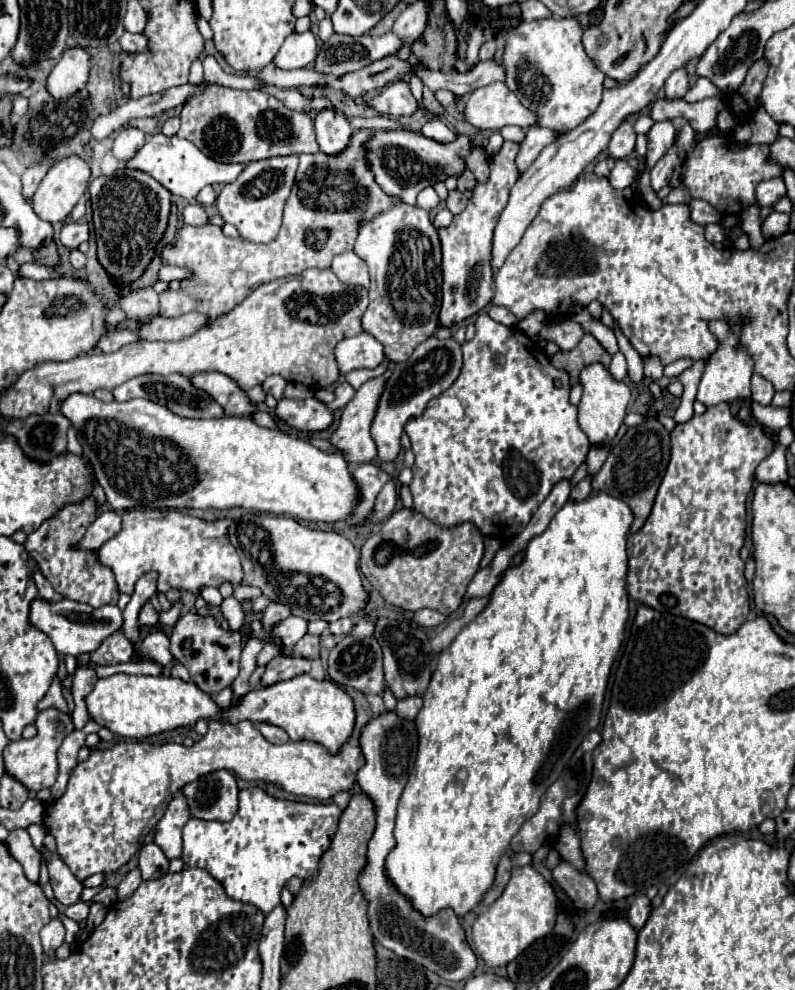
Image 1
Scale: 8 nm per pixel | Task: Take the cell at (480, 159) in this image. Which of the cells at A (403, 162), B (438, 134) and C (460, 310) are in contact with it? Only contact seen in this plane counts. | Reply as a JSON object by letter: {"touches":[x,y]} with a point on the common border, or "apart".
{"A":{"touches":[467,156]},"B":"apart","C":{"touches":[489,174]}}

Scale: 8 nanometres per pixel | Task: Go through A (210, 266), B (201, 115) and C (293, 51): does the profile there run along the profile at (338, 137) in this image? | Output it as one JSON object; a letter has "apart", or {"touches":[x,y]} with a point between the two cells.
{"A":{"touches":[339,153]},"B":{"touches":[315,136]},"C":"apart"}

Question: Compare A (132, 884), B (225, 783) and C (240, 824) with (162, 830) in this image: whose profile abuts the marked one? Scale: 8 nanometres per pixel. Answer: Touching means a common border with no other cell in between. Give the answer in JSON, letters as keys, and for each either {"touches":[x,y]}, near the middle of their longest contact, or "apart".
{"A":"apart","B":{"touches":[187,802]},"C":{"touches":[181,836]}}

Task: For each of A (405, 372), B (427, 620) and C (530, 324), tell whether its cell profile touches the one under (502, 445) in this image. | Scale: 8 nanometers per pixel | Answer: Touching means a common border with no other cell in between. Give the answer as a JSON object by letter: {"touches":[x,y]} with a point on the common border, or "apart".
{"A":{"touches":[460,369]},"B":"apart","C":{"touches":[523,332]}}

